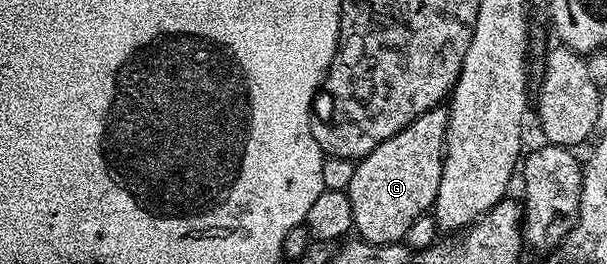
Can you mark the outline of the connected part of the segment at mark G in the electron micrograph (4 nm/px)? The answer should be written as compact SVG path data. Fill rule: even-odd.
M442 106L421 113L401 133L381 141L354 164L355 172L346 192L351 202L354 234L366 243L398 243L406 240L409 225L434 208L437 185L441 185L443 138L447 113Z

